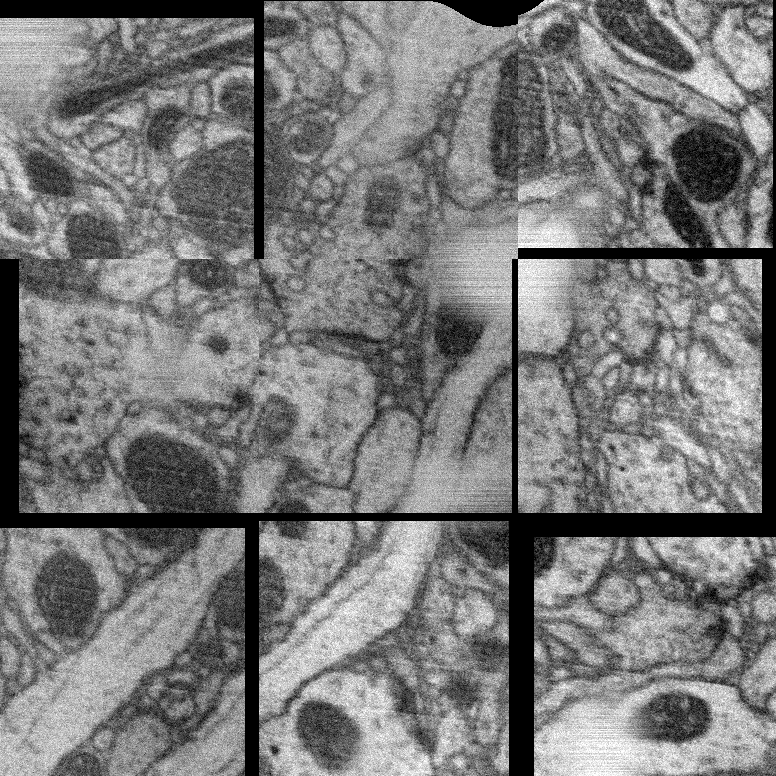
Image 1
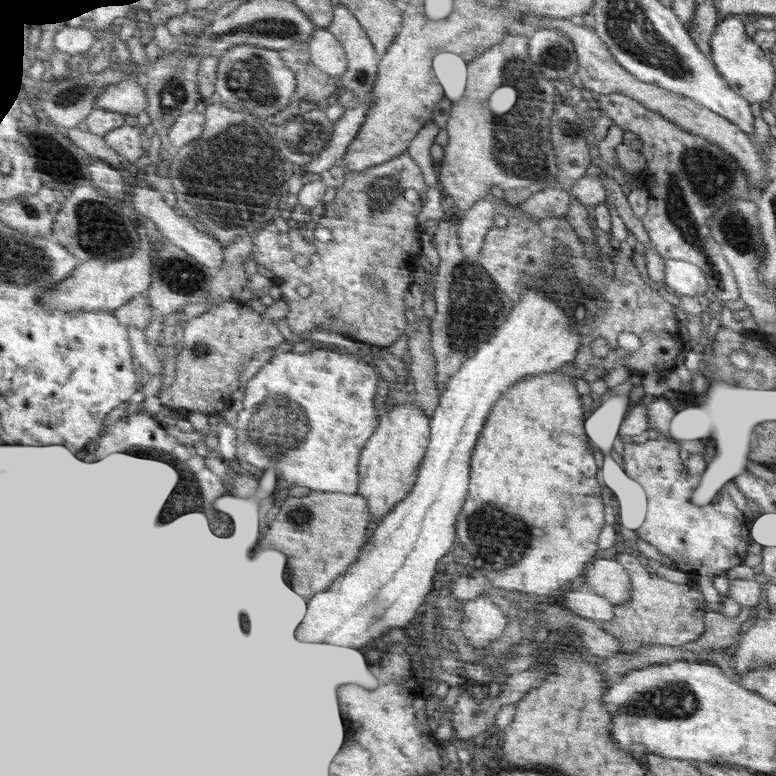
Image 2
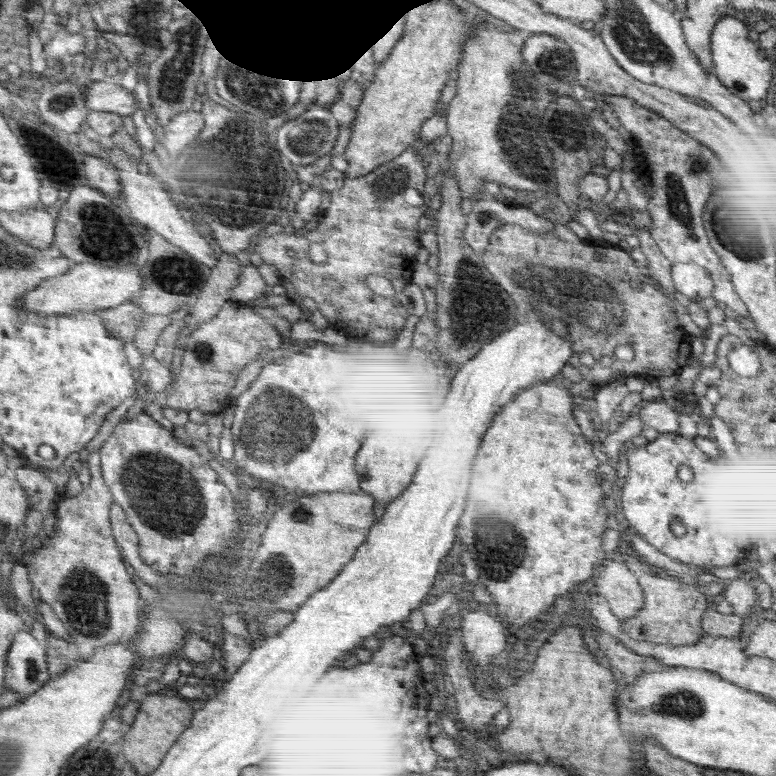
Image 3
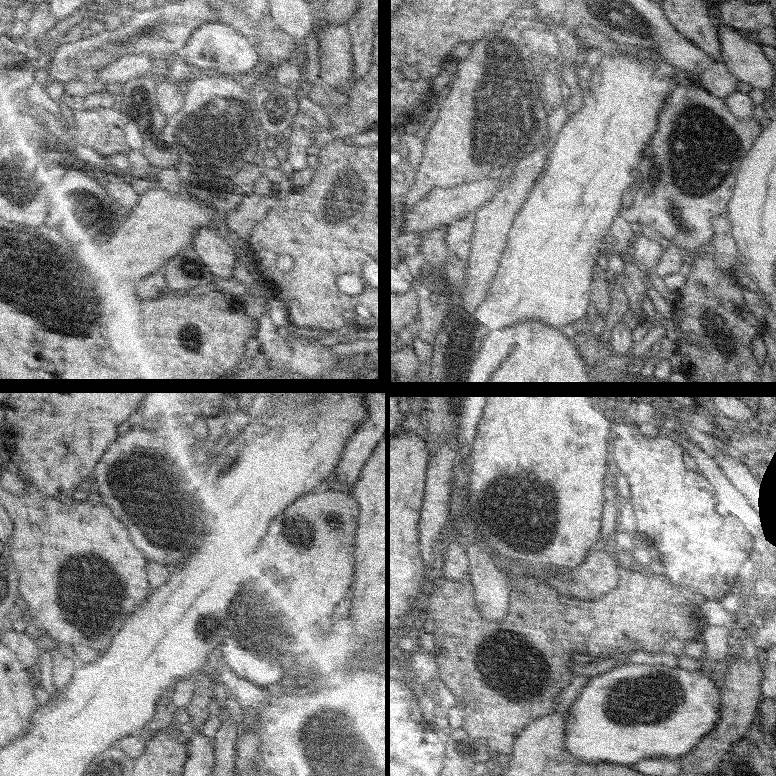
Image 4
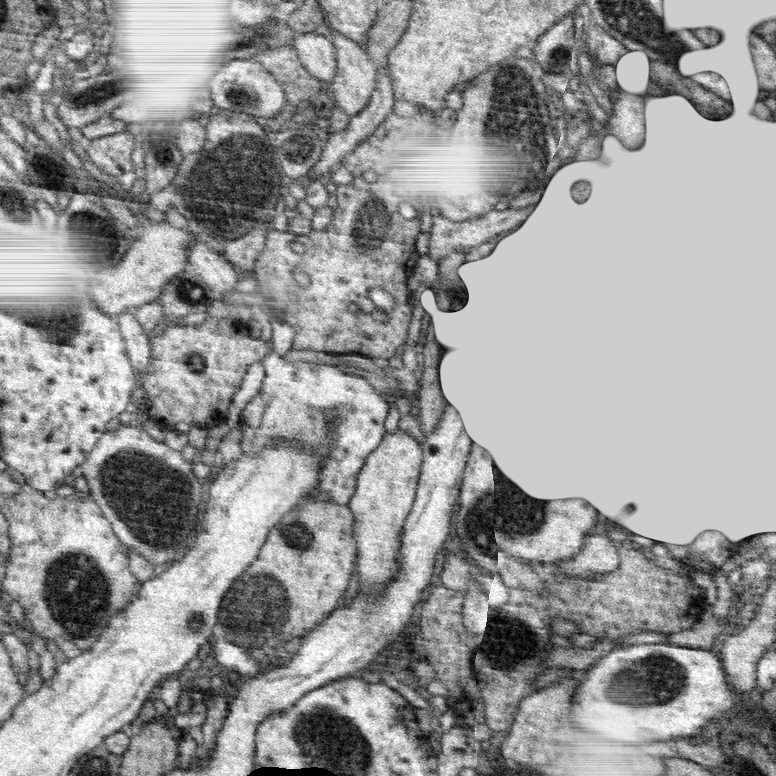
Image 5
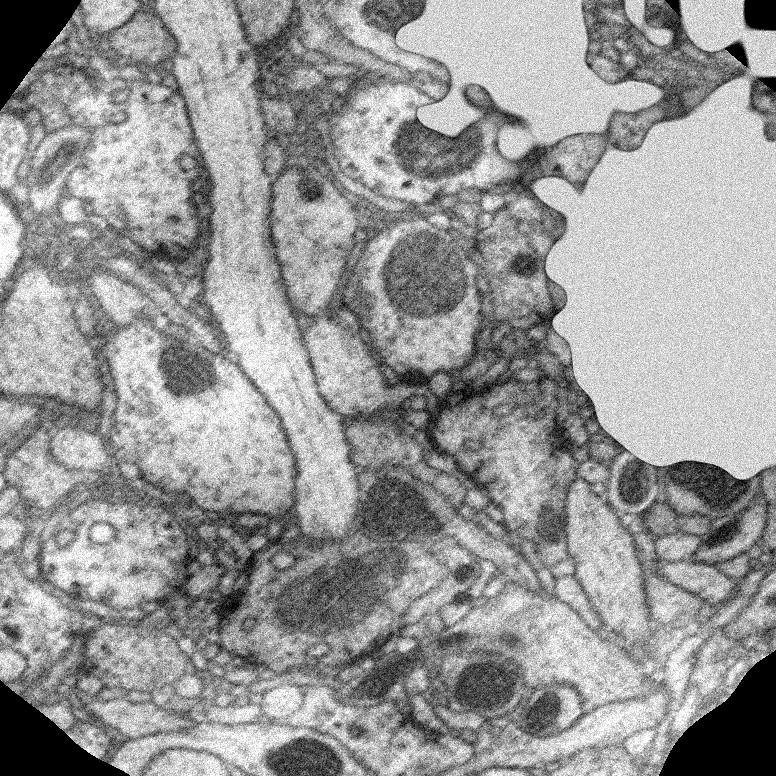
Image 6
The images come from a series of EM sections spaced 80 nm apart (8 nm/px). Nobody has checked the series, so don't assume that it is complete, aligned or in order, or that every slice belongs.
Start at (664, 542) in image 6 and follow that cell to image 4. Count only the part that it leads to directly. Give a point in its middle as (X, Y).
(292, 13)

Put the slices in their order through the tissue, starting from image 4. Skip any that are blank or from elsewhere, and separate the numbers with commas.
4, 5, 1, 2, 3, 6

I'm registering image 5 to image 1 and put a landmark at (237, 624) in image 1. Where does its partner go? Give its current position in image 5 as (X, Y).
(248, 628)

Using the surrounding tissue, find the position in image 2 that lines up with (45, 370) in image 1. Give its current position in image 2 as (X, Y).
(26, 375)

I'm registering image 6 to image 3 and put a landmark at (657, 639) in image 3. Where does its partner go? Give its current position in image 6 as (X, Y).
(25, 448)

